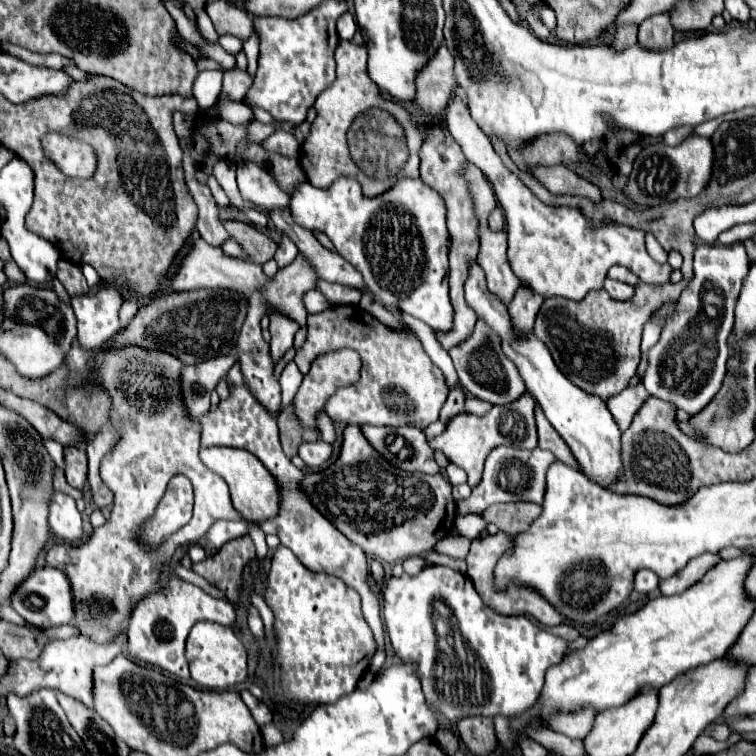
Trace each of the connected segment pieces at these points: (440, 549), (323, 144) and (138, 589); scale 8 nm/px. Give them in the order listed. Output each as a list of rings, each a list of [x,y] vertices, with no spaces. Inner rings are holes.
[[[450,533],[437,542],[435,550],[438,553],[456,559],[465,559],[469,552],[471,542],[472,540],[465,536],[456,536]]]
[[[340,40],[338,48],[336,48],[336,80],[332,82],[332,86],[328,86],[320,98],[316,100],[314,108],[318,110],[318,118],[312,122],[312,130],[310,136],[306,138],[306,142],[300,148],[300,160],[302,160],[302,168],[308,176],[308,180],[312,182],[312,186],[318,188],[326,188],[330,186],[336,178],[340,176],[350,176],[356,178],[362,184],[362,190],[366,196],[378,196],[384,190],[392,188],[396,184],[396,180],[400,180],[402,176],[410,176],[410,178],[418,178],[418,148],[420,148],[420,130],[418,126],[410,120],[408,112],[402,110],[398,104],[386,102],[380,98],[376,84],[372,82],[372,78],[368,78],[368,70],[366,70],[366,60],[368,54],[364,54],[364,46],[354,44],[354,42],[346,42]],[[370,108],[380,108],[384,112],[388,112],[390,116],[396,118],[396,122],[402,126],[404,136],[406,136],[406,146],[408,146],[408,160],[406,164],[400,168],[400,172],[392,178],[388,178],[386,182],[368,178],[358,166],[356,162],[350,158],[350,150],[348,150],[348,138],[346,132],[350,130],[352,122],[356,120],[358,114],[370,110]]]
[[[74,342],[70,352],[66,354],[64,364],[68,368],[68,386],[80,388],[80,386],[96,384],[106,392],[106,396],[112,402],[108,418],[116,426],[118,440],[100,464],[100,478],[114,492],[114,508],[112,508],[112,516],[110,516],[108,524],[96,528],[92,532],[92,536],[82,546],[54,544],[52,548],[48,548],[44,560],[48,566],[62,570],[70,580],[72,600],[74,600],[74,618],[70,624],[82,636],[90,638],[92,642],[108,644],[108,642],[116,640],[120,634],[126,634],[132,610],[136,608],[136,604],[140,600],[144,600],[146,594],[154,592],[154,586],[158,584],[162,570],[170,564],[178,546],[182,546],[184,542],[186,544],[196,542],[200,536],[204,536],[208,532],[208,528],[216,520],[238,520],[240,516],[236,514],[236,510],[232,506],[226,482],[218,474],[210,472],[198,456],[202,426],[200,426],[200,422],[190,420],[190,414],[184,406],[184,396],[180,390],[184,364],[176,356],[160,352],[160,350],[146,350],[140,346],[104,348],[98,352],[98,350],[84,350],[84,348],[80,348],[78,342]],[[172,474],[188,476],[194,486],[192,520],[188,526],[184,526],[184,530],[178,530],[176,534],[172,534],[158,548],[146,548],[140,542],[140,526],[146,524],[154,516],[154,510],[156,510],[160,498],[164,496],[166,482],[172,478]]]

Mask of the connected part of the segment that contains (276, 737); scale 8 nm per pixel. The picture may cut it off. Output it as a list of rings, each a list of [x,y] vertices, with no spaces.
[[[274,722],[262,726],[260,730],[262,730],[262,738],[264,738],[264,744],[266,744],[266,746],[276,746],[276,744],[284,742],[284,736],[282,736],[282,732],[276,728]]]

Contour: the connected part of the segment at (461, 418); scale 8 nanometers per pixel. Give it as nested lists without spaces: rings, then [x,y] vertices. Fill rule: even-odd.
[[[524,394],[512,406],[494,406],[484,418],[478,418],[472,414],[456,414],[446,424],[446,430],[440,436],[430,438],[428,444],[432,446],[432,450],[440,450],[452,464],[464,468],[468,474],[468,486],[474,488],[480,482],[484,460],[492,448],[500,444],[508,444],[508,446],[532,450],[538,446],[534,404],[536,404],[534,398],[530,394]]]

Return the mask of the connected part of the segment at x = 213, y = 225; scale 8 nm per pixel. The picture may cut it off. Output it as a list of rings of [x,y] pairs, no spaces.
[[[184,150],[184,172],[186,172],[186,184],[188,190],[194,194],[194,202],[198,204],[198,222],[196,222],[196,230],[198,234],[210,244],[210,246],[222,246],[226,240],[230,240],[232,236],[224,230],[220,216],[218,216],[218,206],[210,194],[208,186],[202,186],[194,180],[194,172],[198,168],[192,166],[192,162],[188,162],[188,150]]]

